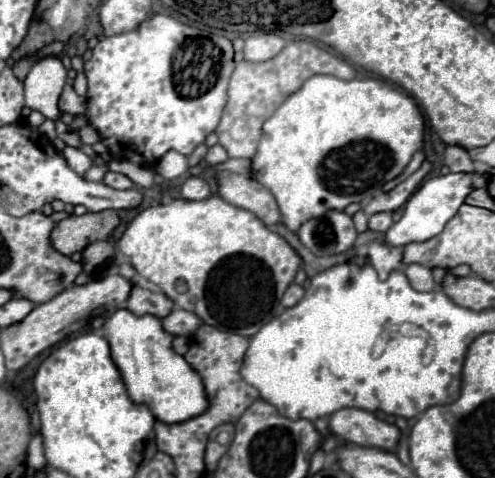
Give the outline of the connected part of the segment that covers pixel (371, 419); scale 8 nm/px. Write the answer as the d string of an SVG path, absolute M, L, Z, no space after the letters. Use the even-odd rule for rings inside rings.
M339 409L329 417L329 427L333 433L345 441L363 445L363 447L381 447L395 449L401 437L397 425L377 419L371 411L363 409Z

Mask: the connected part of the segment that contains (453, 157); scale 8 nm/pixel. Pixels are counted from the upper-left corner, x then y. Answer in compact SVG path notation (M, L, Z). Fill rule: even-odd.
M449 145L443 153L443 163L449 167L449 171L453 173L475 173L475 165L467 153L465 147L459 145Z

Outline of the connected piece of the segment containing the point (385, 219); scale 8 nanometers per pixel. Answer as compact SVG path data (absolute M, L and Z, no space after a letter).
M375 213L375 215L369 217L369 229L371 229L371 231L381 231L381 233L385 233L391 225L393 225L391 213Z

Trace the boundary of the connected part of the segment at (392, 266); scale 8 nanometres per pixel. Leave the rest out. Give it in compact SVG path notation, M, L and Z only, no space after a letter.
M375 241L375 243L369 243L367 257L369 257L369 263L377 269L381 279L389 277L391 271L397 271L403 267L401 247L387 247L387 245Z

